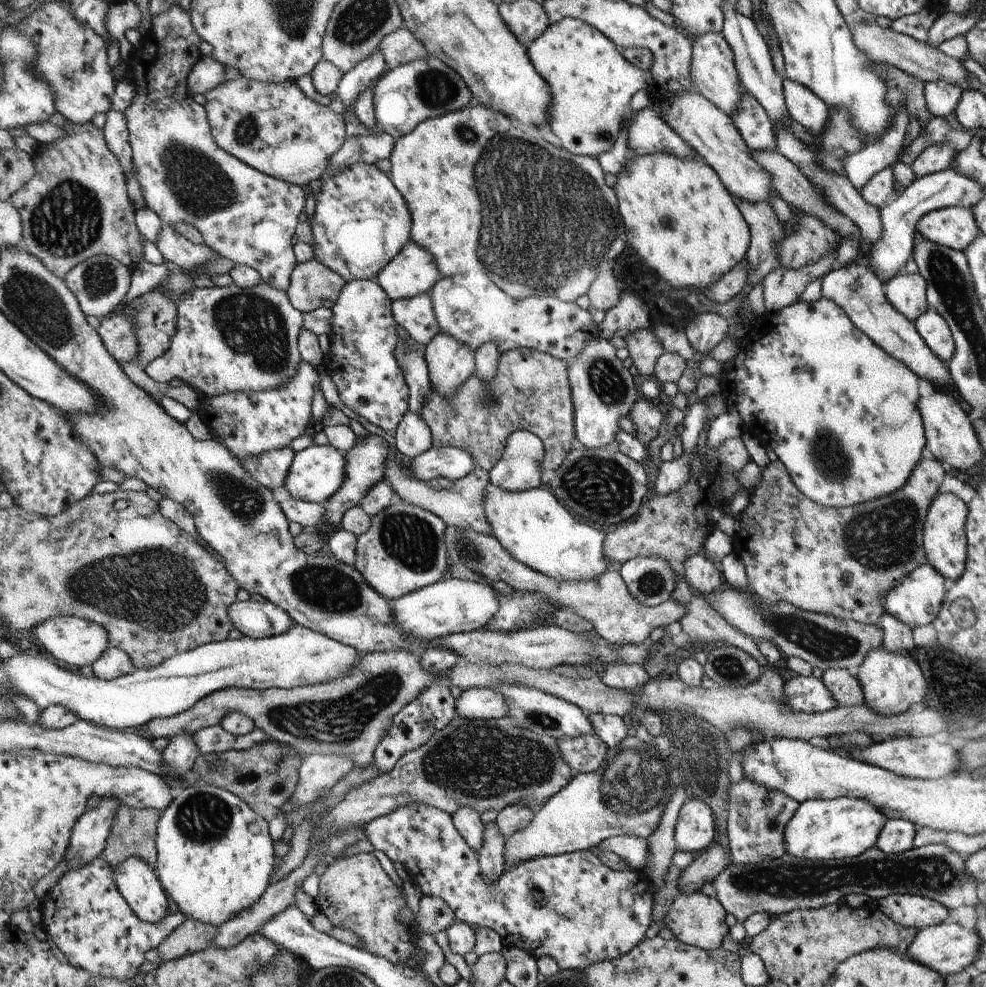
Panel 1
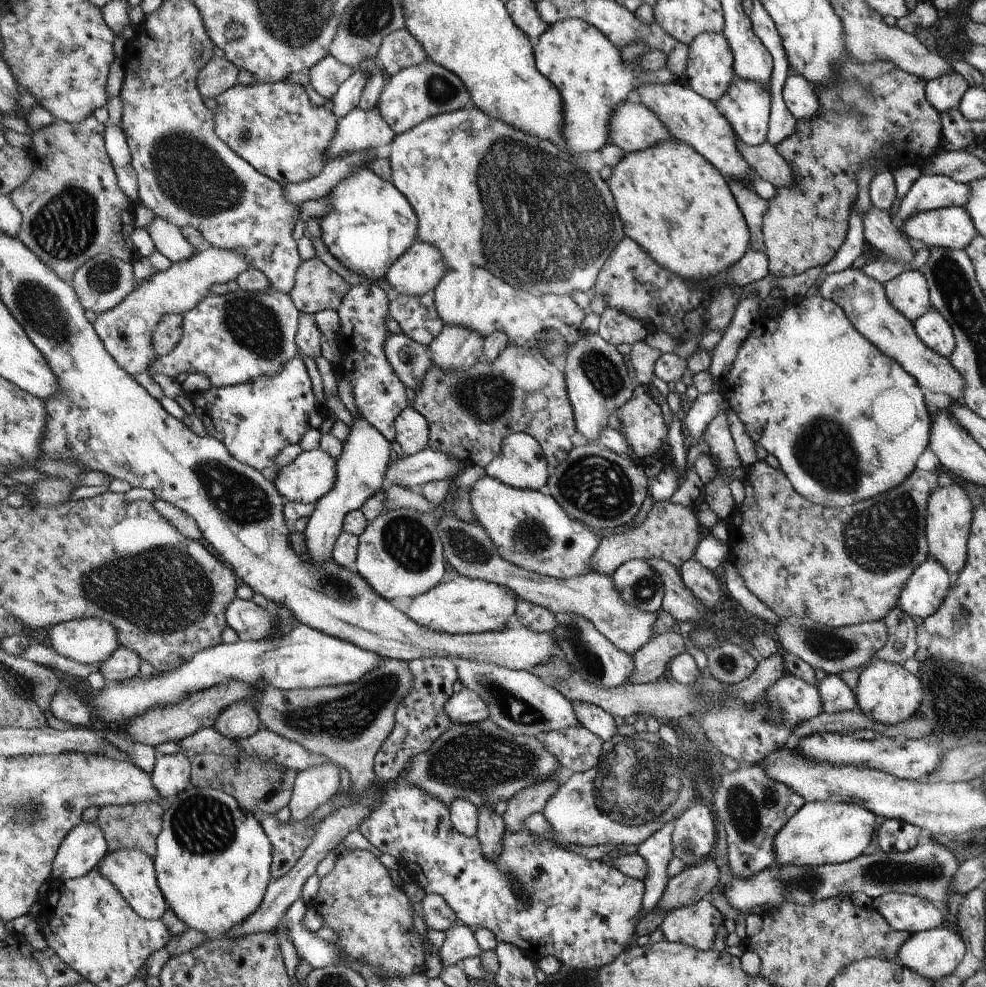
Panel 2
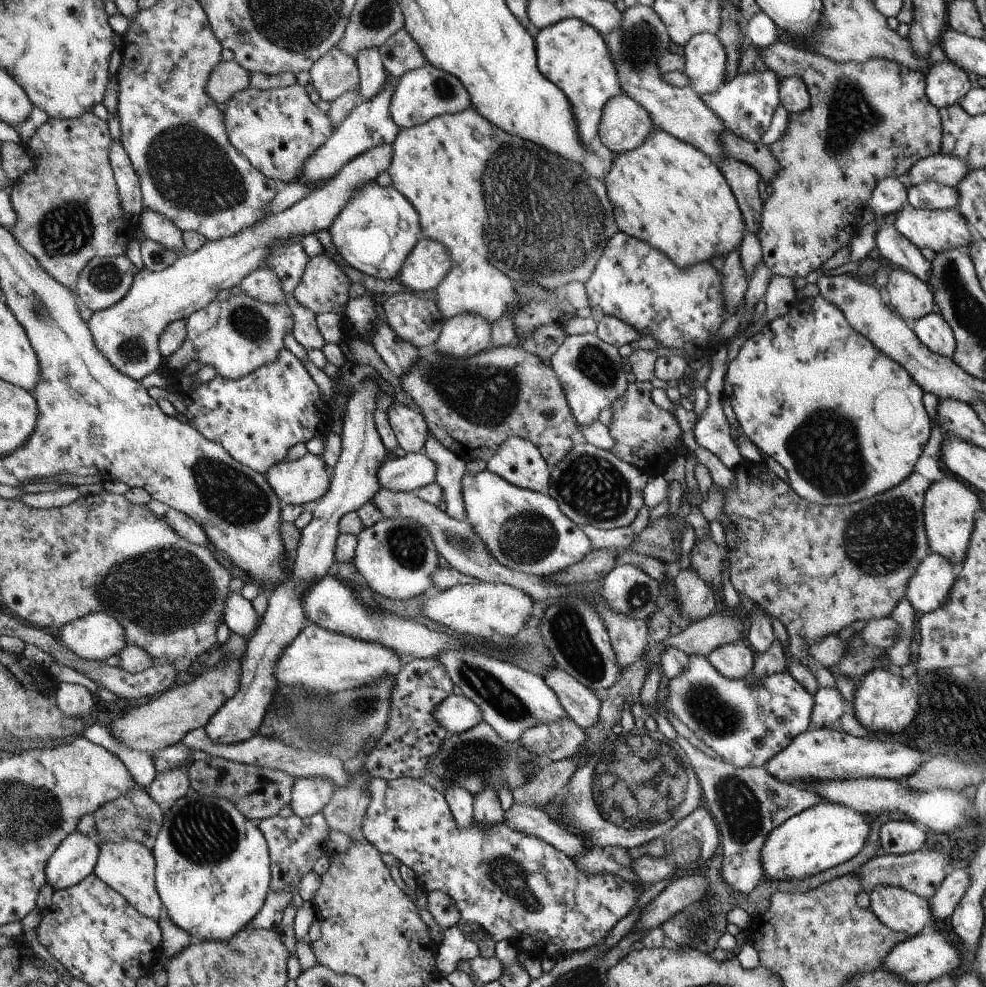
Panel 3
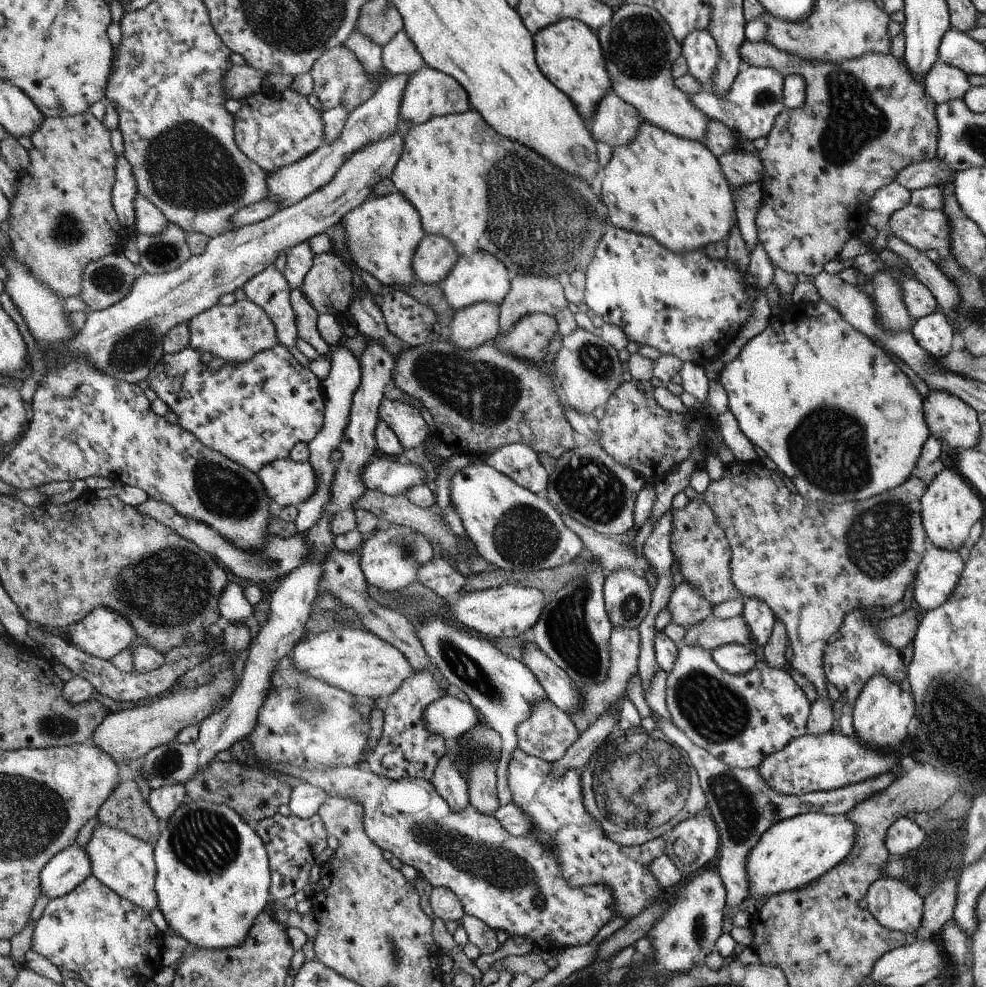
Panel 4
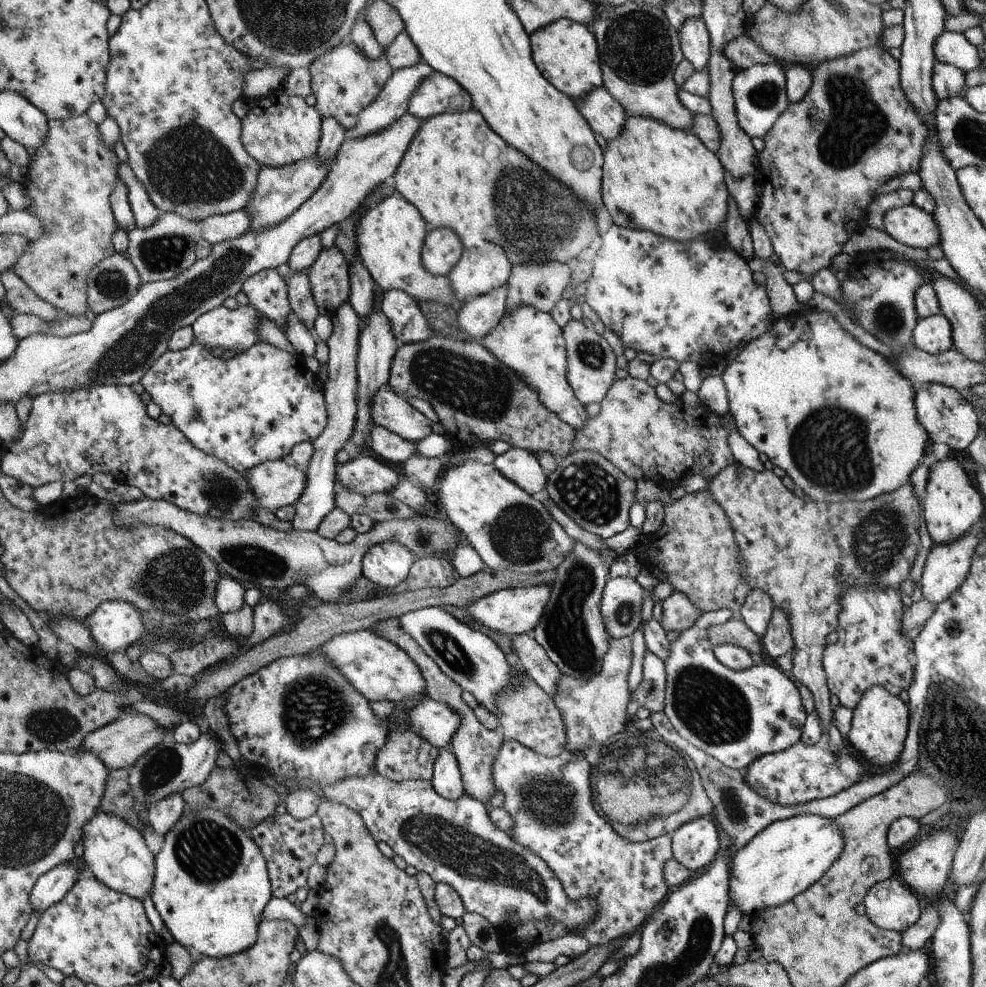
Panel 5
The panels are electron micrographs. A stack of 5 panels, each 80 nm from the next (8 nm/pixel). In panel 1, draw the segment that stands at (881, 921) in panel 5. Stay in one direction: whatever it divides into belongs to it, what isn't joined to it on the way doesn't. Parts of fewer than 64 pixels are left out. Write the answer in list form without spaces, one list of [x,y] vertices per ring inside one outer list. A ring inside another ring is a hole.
[[[891,894],[873,904],[895,923],[916,930],[944,923],[948,909],[939,902],[915,894]]]

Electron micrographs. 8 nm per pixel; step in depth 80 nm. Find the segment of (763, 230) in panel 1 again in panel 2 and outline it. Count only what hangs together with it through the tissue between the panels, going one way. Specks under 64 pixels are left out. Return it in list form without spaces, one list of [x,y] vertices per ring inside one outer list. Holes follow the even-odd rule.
[[[730,179],[729,182],[731,183],[731,189],[734,191],[735,197],[739,201],[740,210],[743,210],[747,225],[751,228],[752,248],[765,254],[762,225],[769,202],[762,199],[754,188],[736,179]]]

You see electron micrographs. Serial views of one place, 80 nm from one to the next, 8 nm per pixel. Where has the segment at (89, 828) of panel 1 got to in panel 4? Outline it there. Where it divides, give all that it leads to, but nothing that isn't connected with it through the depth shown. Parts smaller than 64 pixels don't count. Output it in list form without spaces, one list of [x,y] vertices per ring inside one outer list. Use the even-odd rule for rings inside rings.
[[[74,844],[56,854],[42,872],[42,878],[40,878],[41,896],[43,894],[51,901],[52,899],[67,895],[86,880],[91,875],[91,864],[85,852],[85,848],[78,848]]]

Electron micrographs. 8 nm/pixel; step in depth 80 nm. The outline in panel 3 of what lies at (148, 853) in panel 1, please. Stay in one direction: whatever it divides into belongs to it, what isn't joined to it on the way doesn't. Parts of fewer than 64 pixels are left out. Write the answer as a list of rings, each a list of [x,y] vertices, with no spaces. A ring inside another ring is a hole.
[[[132,787],[122,796],[105,802],[93,814],[98,838],[104,841],[132,839],[146,845],[150,850],[154,850],[156,837],[163,825],[163,811],[161,806],[150,798],[148,791],[142,787]]]

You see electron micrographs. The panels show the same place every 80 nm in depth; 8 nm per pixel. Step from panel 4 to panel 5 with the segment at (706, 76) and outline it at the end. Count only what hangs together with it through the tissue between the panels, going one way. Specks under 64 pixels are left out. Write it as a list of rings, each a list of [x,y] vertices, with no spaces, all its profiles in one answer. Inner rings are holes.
[[[688,17],[679,28],[679,41],[683,58],[694,65],[695,72],[708,66],[712,42],[703,17]]]

